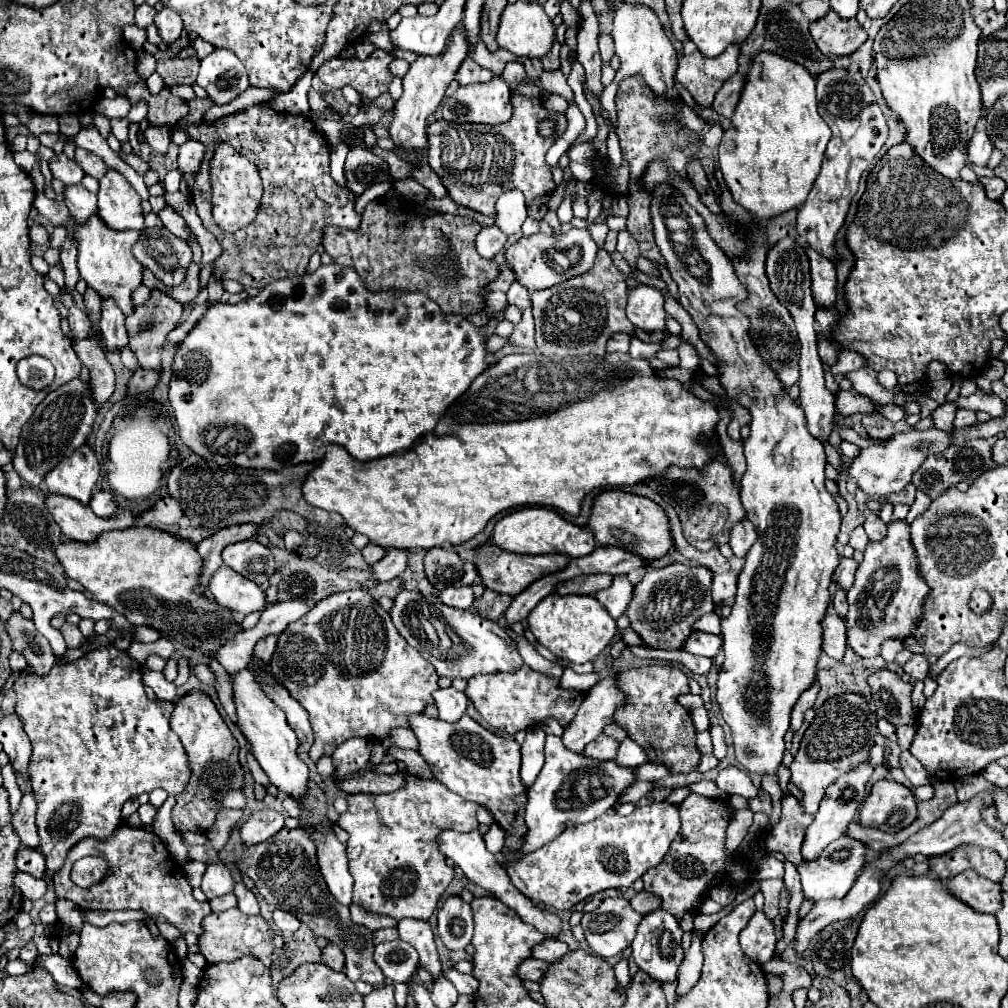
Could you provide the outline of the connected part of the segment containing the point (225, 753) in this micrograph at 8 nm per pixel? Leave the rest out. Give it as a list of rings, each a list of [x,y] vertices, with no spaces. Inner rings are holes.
[[[200,690],[186,692],[176,702],[170,726],[180,736],[180,742],[190,758],[190,768],[192,768],[188,788],[184,790],[184,794],[176,798],[174,814],[178,814],[180,808],[188,808],[192,812],[190,816],[194,820],[194,826],[206,832],[216,822],[218,812],[222,810],[222,804],[214,800],[214,794],[224,788],[238,790],[244,786],[244,770],[238,762],[238,742],[228,730],[228,726],[224,724],[214,702]]]

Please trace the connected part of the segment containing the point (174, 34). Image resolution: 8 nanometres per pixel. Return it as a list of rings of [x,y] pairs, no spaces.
[[[162,8],[156,14],[154,24],[158,26],[158,32],[160,32],[160,36],[162,36],[164,42],[178,40],[180,34],[182,34],[182,28],[184,28],[182,26],[182,18],[174,10],[170,10],[170,8]]]

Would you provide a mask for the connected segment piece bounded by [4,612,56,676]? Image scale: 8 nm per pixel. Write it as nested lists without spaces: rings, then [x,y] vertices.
[[[12,612],[4,624],[4,630],[12,640],[12,650],[26,656],[30,672],[38,676],[50,672],[56,664],[56,656],[48,640],[34,628],[34,620],[24,618],[20,612]]]

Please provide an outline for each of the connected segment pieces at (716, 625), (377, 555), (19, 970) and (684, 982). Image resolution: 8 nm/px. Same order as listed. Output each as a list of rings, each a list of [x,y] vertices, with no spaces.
[[[710,612],[710,614],[704,614],[696,624],[694,624],[694,630],[702,630],[702,632],[710,632],[710,634],[720,634],[720,618]]]
[[[368,544],[366,548],[362,548],[362,556],[364,556],[364,562],[366,564],[378,562],[380,558],[384,558],[384,554],[386,554],[386,550],[382,550],[382,548],[374,546],[374,544]]]
[[[21,959],[10,961],[5,967],[6,973],[11,976],[22,975],[26,972],[29,972],[30,970],[32,970],[32,967],[25,964]]]
[[[692,930],[692,944],[684,952],[684,960],[678,968],[678,994],[688,994],[688,990],[700,980],[702,972],[702,956],[700,956],[700,944],[702,944],[704,932]]]

